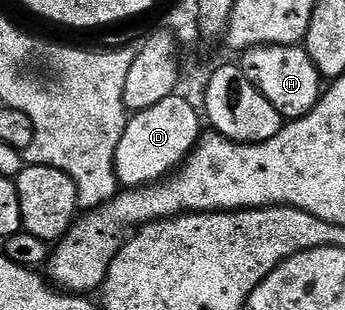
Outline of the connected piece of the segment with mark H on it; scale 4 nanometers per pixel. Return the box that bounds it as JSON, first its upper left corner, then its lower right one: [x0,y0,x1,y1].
[237,44,321,121]

